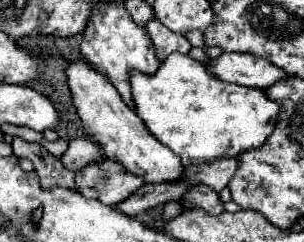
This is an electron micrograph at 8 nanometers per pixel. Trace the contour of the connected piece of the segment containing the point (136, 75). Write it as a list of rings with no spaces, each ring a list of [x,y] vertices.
[[[171,53],[157,75],[133,71],[131,87],[137,115],[163,145],[179,153],[185,167],[237,157],[243,151],[261,147],[273,133],[281,109],[263,89],[225,83],[209,73],[201,61],[183,53]]]

